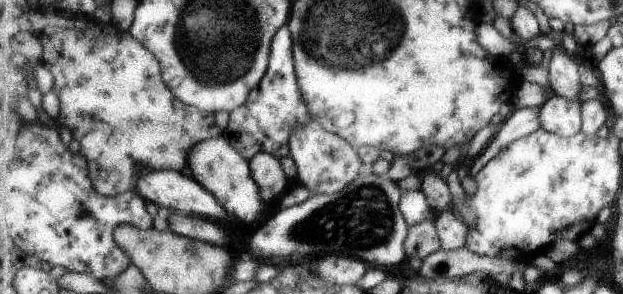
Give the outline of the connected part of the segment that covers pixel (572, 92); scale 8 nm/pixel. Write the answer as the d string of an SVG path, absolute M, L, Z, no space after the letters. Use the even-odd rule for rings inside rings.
M563 45L556 46L552 52L549 79L553 90L557 95L582 103L581 93L585 86L582 85L580 64Z

